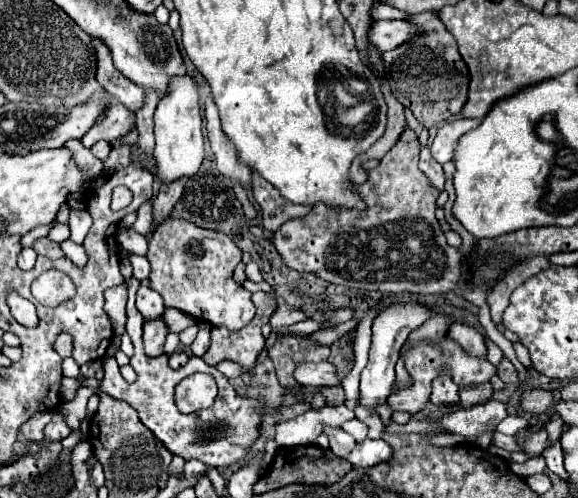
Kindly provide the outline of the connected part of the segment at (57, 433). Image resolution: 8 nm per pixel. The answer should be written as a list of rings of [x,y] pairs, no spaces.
[[[54,410],[54,418],[50,420],[50,424],[46,424],[44,428],[44,440],[40,442],[40,446],[48,446],[52,442],[60,442],[64,440],[72,430],[68,428],[68,424],[64,422],[64,418],[58,414],[58,410]]]

